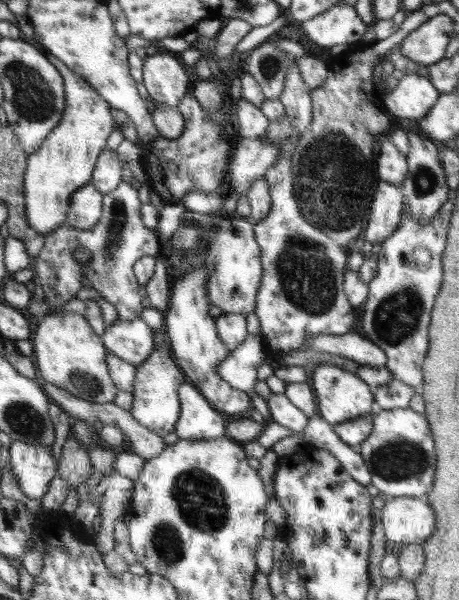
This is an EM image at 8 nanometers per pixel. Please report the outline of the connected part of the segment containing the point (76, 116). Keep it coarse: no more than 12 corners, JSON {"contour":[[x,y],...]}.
{"contour":[[51,54],[65,113],[29,153],[26,216],[44,236],[117,124],[113,108]]}

